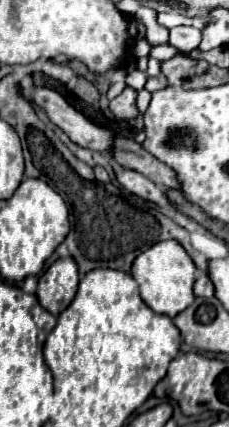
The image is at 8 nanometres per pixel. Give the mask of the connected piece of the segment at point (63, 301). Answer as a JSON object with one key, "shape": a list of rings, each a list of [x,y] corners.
{"shape":[[[59,257],[41,275],[35,295],[49,313],[59,315],[73,301],[77,293],[77,285],[79,285],[77,263],[73,263],[73,257],[65,257],[65,259]]]}

